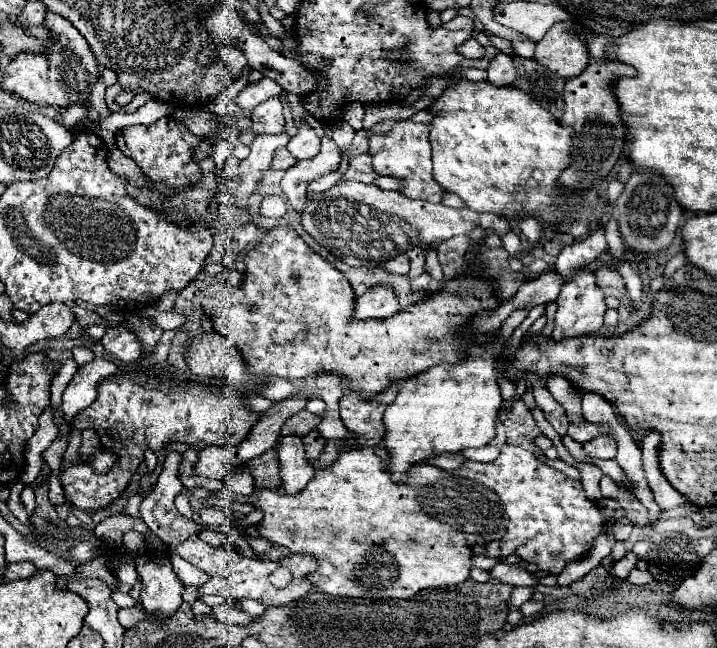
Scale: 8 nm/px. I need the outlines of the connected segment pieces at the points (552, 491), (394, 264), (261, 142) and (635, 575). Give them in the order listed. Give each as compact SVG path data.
M502 446L500 456L494 462L466 460L454 470L454 475L486 486L498 494L508 516L508 530L504 538L472 546L474 554L488 558L518 554L524 562L536 564L538 570L558 576L570 562L584 558L594 546L592 542L606 528L602 508L586 498L580 480L564 476L540 462L532 452L518 446Z
M400 254L398 260L388 260L382 264L382 268L386 268L390 274L406 274L410 270L410 260L406 254Z
M286 132L276 134L276 136L264 136L258 134L254 136L250 144L250 154L242 160L240 168L242 170L268 170L272 166L272 156L278 148L286 146L290 142L290 136Z
M632 570L632 574L628 576L628 582L632 582L632 584L638 584L638 586L644 586L644 584L650 584L650 582L654 582L654 576L646 570L646 572L642 572L642 570Z

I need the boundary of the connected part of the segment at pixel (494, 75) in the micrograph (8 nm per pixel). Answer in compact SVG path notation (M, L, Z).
M498 52L488 66L488 80L494 86L504 86L504 84L512 84L514 78L516 78L516 68L514 68L512 56Z

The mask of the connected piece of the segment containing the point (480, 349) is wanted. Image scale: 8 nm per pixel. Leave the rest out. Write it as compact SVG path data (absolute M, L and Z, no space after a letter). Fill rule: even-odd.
M472 344L468 346L468 354L460 358L456 364L438 364L432 366L412 378L406 378L402 384L402 390L398 392L396 400L388 404L384 412L384 446L388 448L392 462L388 470L392 472L392 480L404 480L404 474L410 464L420 464L422 460L442 454L442 452L460 452L462 448L480 448L486 446L494 438L494 426L496 416L502 406L502 394L498 386L498 368L496 368L496 356L494 356L494 344Z

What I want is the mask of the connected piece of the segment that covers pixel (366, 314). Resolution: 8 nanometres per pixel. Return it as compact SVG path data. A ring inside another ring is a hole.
M382 284L374 286L360 298L356 298L356 308L352 318L354 320L386 320L388 316L394 316L398 312L398 298L394 292Z

